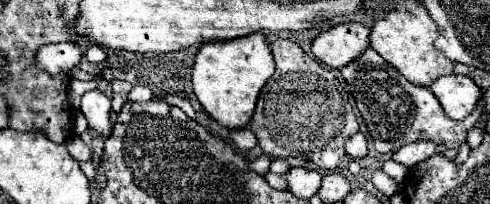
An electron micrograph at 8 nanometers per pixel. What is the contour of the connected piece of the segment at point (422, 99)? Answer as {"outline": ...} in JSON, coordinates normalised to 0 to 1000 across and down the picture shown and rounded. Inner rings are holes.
{"outline":[[[761,235],[745,245],[745,265],[729,304],[716,304],[716,324],[704,324],[696,363],[712,412],[716,461],[724,471],[729,529],[749,598],[753,657],[773,755],[802,755],[822,706],[855,686],[880,686],[888,706],[904,706],[916,735],[953,696],[953,637],[945,598],[920,588],[876,431],[843,422]]]}

